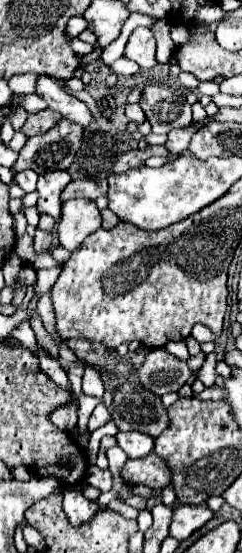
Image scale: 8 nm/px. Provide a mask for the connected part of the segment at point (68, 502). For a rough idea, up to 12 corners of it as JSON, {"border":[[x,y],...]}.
{"border":[[80,486],[64,490],[62,508],[72,526],[88,522],[100,506]]}

